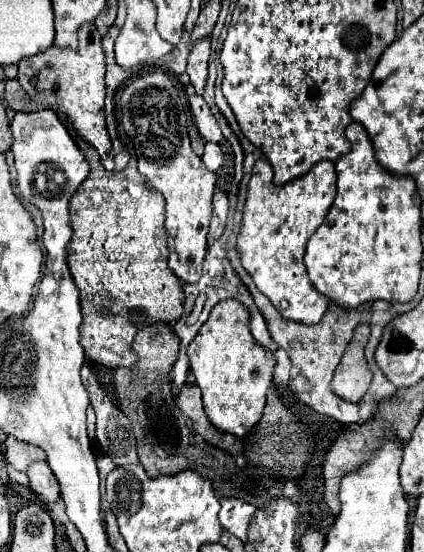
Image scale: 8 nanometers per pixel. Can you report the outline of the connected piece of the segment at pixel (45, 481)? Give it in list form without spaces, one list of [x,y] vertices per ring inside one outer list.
[[[34,461],[28,467],[28,479],[30,479],[30,487],[34,493],[42,495],[46,501],[56,501],[60,497],[60,487],[58,481],[52,473],[52,469],[48,467],[46,461]]]

